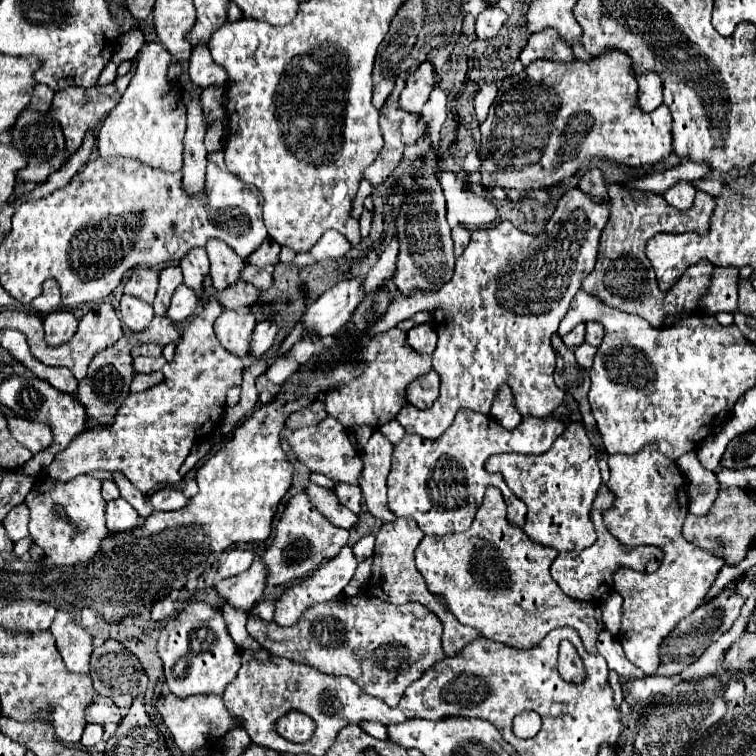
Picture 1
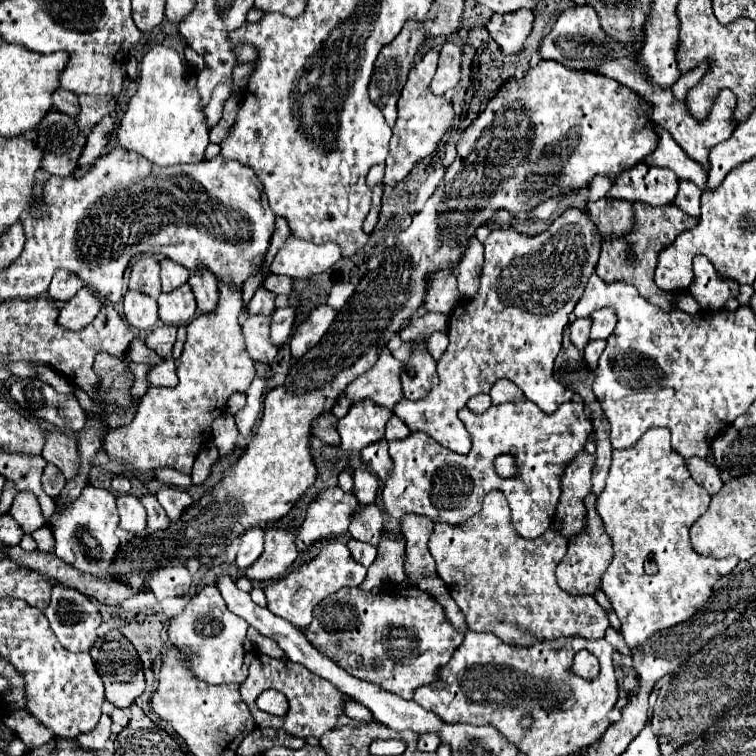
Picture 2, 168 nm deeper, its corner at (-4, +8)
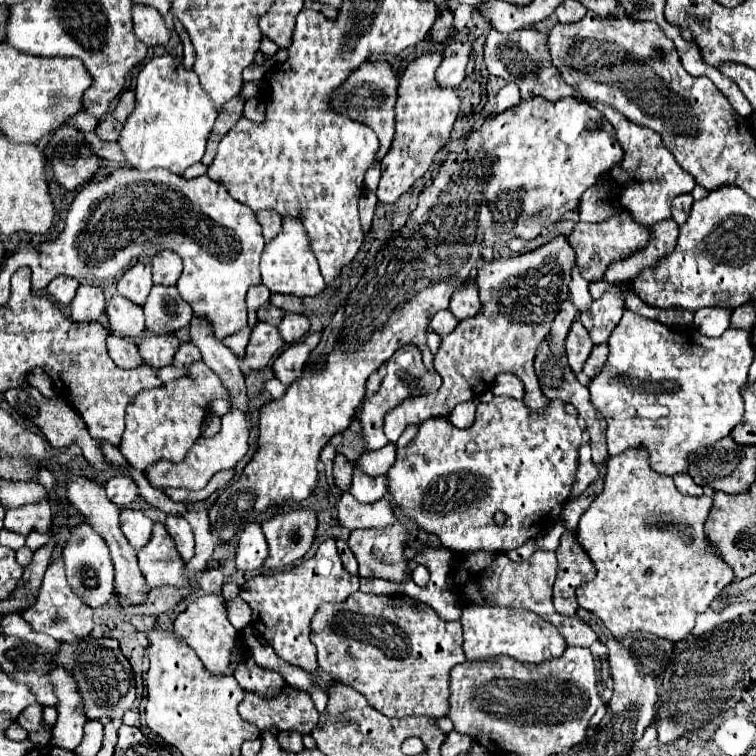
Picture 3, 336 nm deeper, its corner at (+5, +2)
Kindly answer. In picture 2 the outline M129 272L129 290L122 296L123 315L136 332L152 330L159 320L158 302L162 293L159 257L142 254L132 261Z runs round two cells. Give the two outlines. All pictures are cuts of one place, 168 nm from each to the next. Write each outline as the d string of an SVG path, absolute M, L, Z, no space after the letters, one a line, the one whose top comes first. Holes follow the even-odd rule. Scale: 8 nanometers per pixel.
M142 254L132 261L132 265L129 272L129 290L158 299L162 293L159 257Z
M128 290L122 296L123 315L130 328L136 332L152 330L153 325L159 320L158 302L138 291Z

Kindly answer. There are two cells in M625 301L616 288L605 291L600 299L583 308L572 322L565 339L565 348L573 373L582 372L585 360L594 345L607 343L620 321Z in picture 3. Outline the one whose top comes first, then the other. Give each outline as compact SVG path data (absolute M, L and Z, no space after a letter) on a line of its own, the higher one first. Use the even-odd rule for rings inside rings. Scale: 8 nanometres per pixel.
M616 288L605 291L600 299L593 300L590 306L578 313L578 319L589 333L595 345L607 343L610 334L620 321L625 301Z
M578 318L572 322L568 335L565 339L565 348L570 368L573 373L582 372L585 360L588 359L589 352L594 348L587 329Z

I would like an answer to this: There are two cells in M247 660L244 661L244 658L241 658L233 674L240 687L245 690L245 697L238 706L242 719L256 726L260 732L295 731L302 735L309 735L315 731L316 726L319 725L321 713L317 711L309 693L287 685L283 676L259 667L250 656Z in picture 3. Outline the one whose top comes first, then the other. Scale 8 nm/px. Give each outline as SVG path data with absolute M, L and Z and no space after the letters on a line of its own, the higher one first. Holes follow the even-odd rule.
M250 656L247 660L241 658L233 674L242 689L259 693L263 697L272 697L278 695L279 688L286 686L286 681L279 673L259 667Z
M287 684L279 688L278 695L272 697L263 697L259 693L245 690L245 697L239 703L238 711L242 719L256 726L260 732L267 730L295 731L302 735L309 735L316 730L321 715L308 692Z

